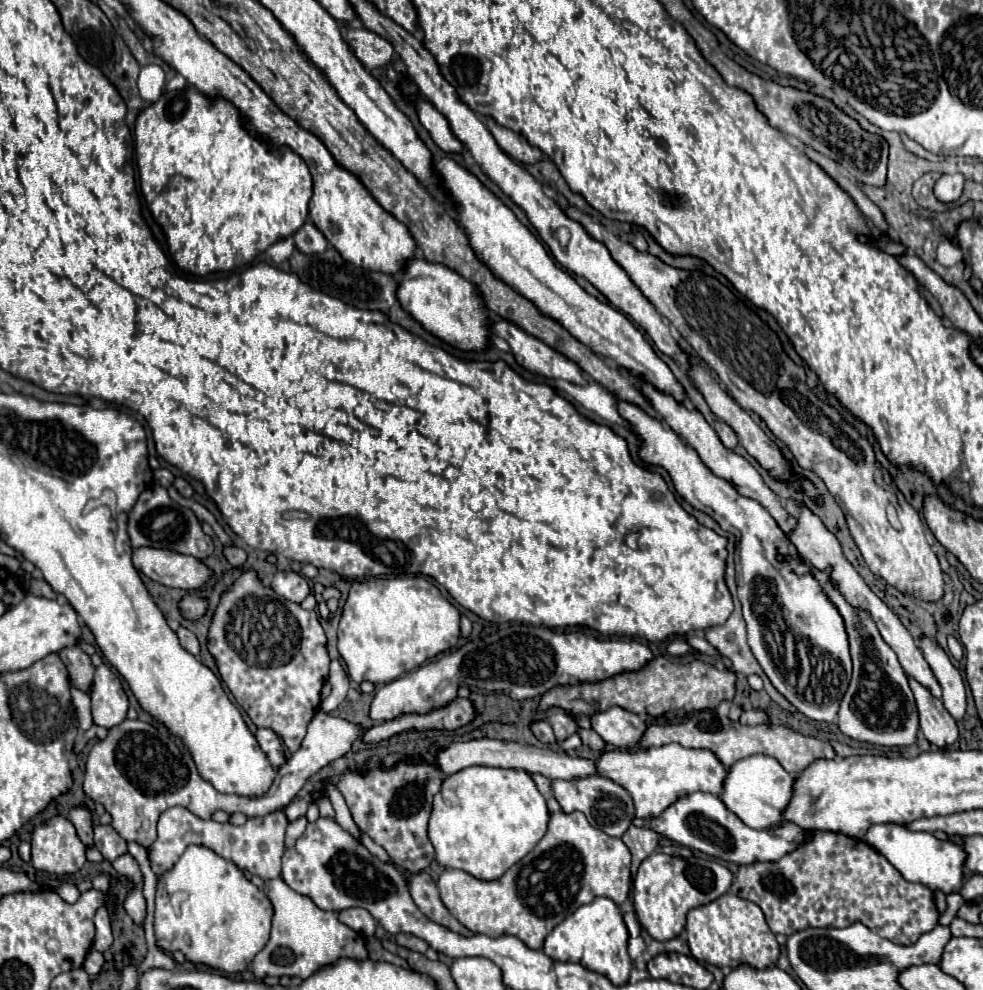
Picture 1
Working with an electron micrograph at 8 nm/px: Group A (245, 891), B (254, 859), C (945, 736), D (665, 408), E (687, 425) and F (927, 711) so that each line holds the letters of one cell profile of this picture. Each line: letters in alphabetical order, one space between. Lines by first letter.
A
B
C F
D E

